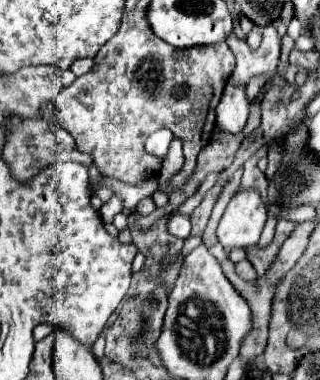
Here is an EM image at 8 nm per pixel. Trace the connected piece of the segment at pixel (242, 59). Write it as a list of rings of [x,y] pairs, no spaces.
[[[275,21],[275,25],[267,25],[267,29],[263,29],[263,41],[257,49],[249,49],[247,43],[241,41],[235,33],[231,33],[231,37],[227,37],[227,45],[237,59],[237,67],[231,75],[231,79],[237,85],[247,85],[247,81],[253,75],[271,73],[277,69],[279,55],[281,55],[281,37],[277,33],[277,25],[279,25],[279,21]]]

